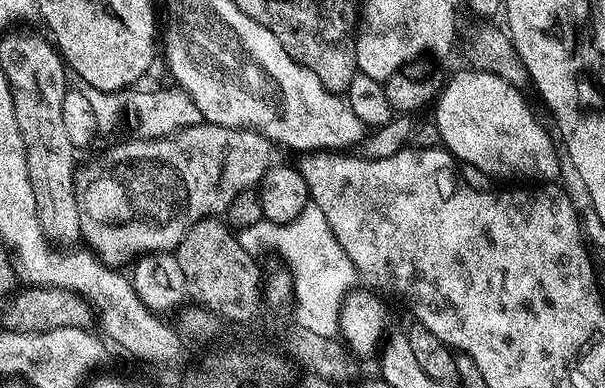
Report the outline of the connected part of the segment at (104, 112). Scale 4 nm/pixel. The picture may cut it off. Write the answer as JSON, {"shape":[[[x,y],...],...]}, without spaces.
{"shape":[[[81,83],[79,90],[82,96],[90,103],[94,118],[98,123],[100,133],[114,131],[122,120],[122,102],[131,108],[138,126],[137,133],[144,138],[168,138],[188,127],[196,126],[203,121],[198,106],[194,104],[193,98],[177,86],[169,86],[164,90],[148,92],[141,88],[129,88],[121,91],[105,91],[94,88],[92,85]]]}

